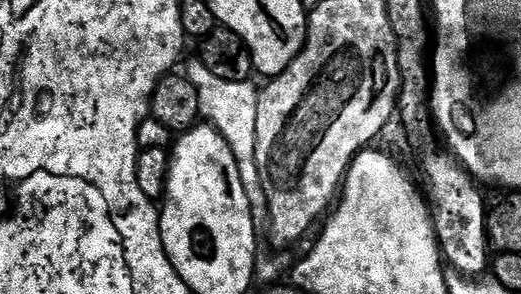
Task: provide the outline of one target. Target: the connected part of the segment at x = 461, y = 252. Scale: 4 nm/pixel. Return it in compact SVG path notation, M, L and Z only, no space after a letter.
M435 151L429 152L423 159L423 171L431 182L425 191L433 208L435 236L446 266L464 277L482 276L479 274L486 269L492 248L487 233L488 208L483 207L480 184L458 159L447 153L438 155Z

